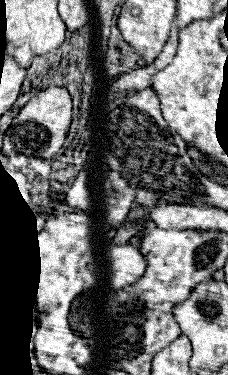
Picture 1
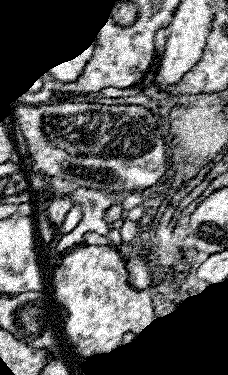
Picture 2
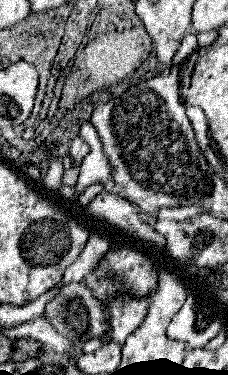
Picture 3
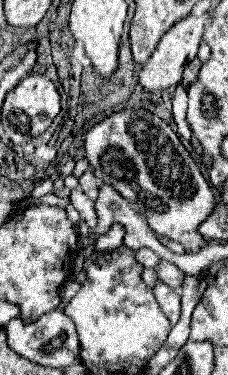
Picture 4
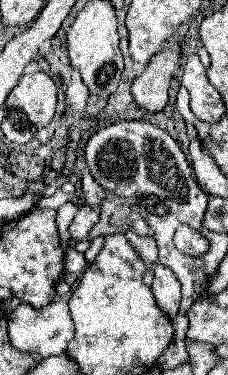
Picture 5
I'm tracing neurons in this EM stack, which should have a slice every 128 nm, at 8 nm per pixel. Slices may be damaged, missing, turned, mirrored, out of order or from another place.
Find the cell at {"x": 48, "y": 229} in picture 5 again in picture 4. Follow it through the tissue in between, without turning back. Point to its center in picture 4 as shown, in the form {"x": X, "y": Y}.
{"x": 26, "y": 262}

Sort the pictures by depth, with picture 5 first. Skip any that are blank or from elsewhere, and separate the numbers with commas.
5, 4, 2, 3, 1

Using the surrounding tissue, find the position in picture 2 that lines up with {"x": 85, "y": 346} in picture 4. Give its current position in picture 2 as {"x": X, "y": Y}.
{"x": 20, "y": 296}

